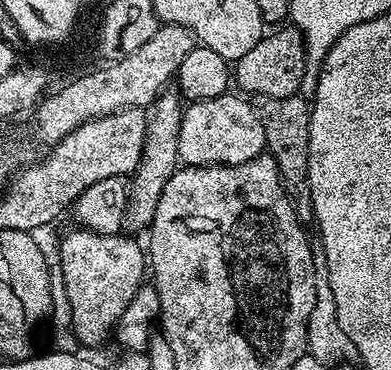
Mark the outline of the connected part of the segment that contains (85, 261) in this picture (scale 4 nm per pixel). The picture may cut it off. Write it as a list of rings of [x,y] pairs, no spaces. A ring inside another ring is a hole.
[[[74,229],[59,243],[59,259],[57,266],[61,269],[65,281],[67,294],[67,310],[71,317],[70,330],[87,347],[99,347],[106,339],[112,338],[115,323],[125,313],[125,305],[133,299],[139,287],[144,286],[145,272],[149,263],[145,258],[145,251],[138,247],[131,239],[126,239],[126,234],[102,235],[96,231]]]

